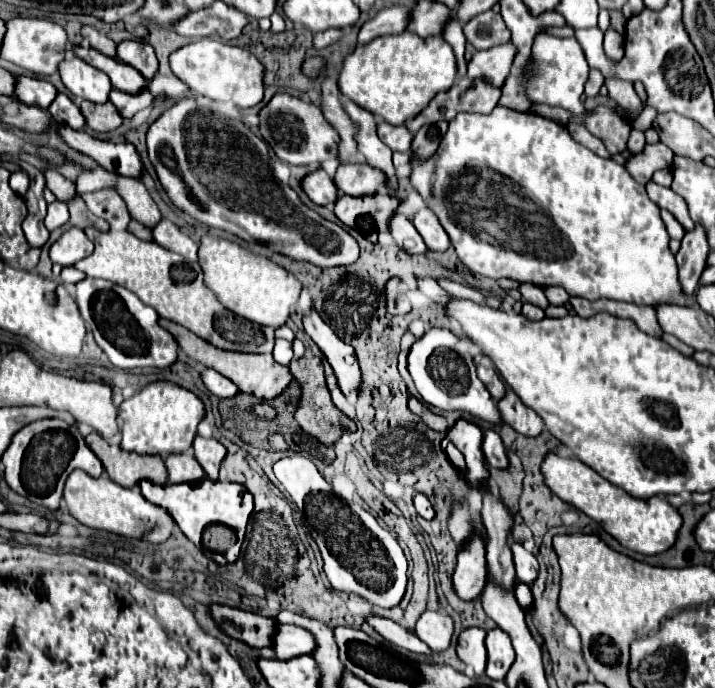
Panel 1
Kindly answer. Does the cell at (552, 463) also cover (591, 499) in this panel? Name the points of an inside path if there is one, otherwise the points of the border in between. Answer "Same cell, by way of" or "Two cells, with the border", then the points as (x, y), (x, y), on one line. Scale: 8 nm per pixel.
Same cell, by way of (591, 498)

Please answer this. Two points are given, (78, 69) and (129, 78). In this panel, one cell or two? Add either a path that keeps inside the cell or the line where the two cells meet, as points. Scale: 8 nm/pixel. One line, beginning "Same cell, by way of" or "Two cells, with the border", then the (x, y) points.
Two cells, with the border (77, 56), (84, 60), (84, 62), (90, 64), (90, 66), (93, 66), (94, 68), (97, 68), (98, 70), (105, 72), (112, 81), (113, 89)

